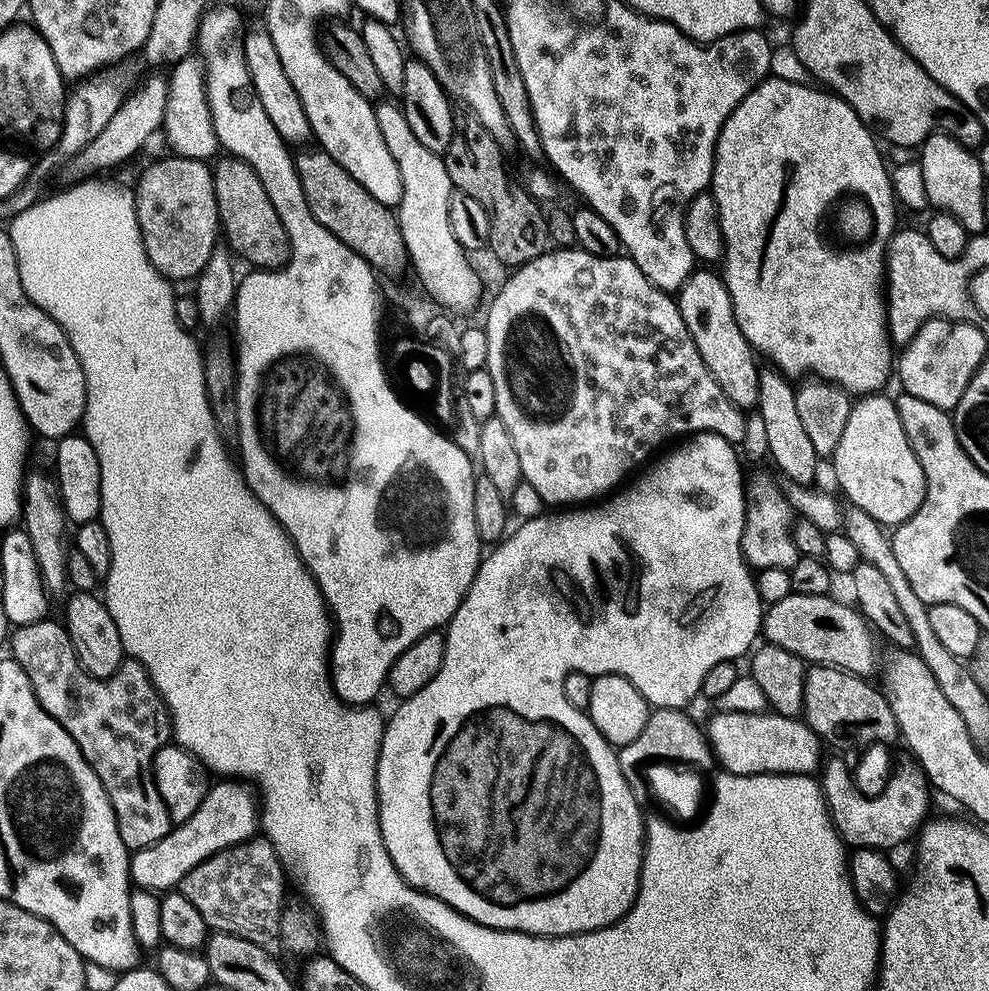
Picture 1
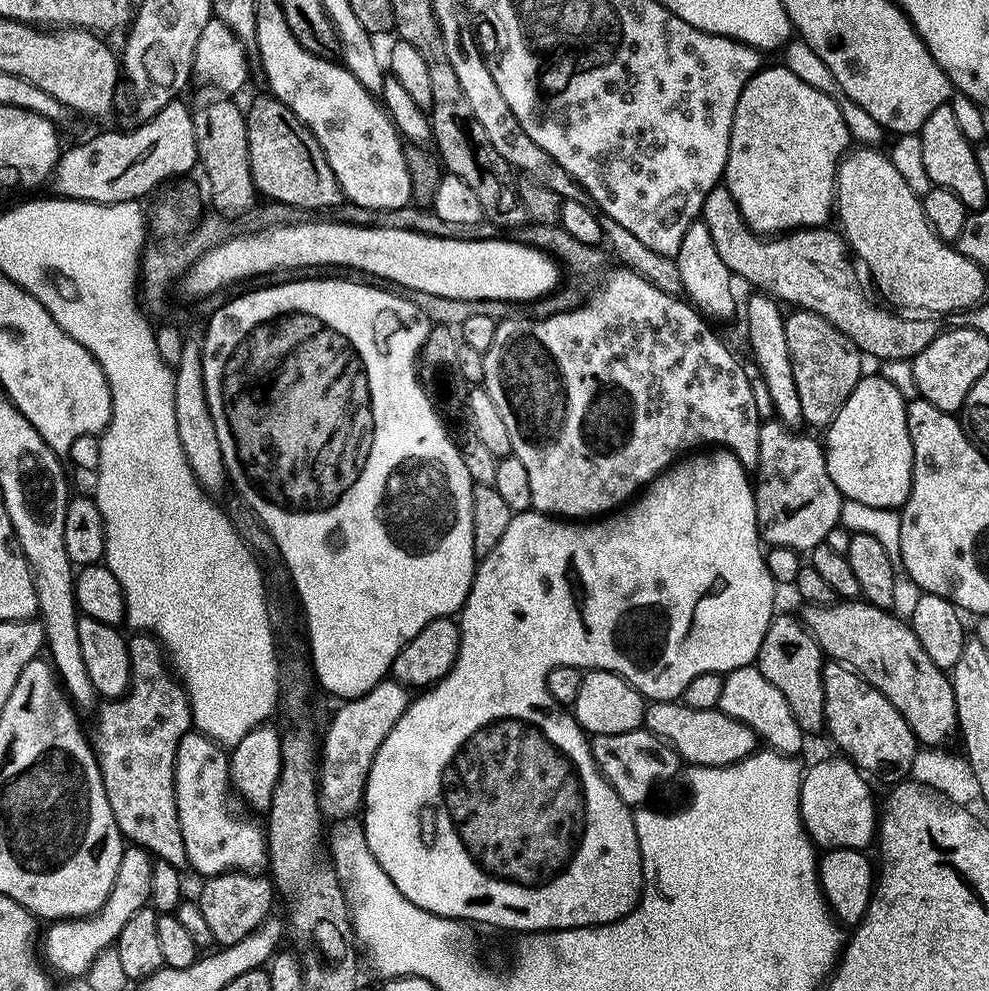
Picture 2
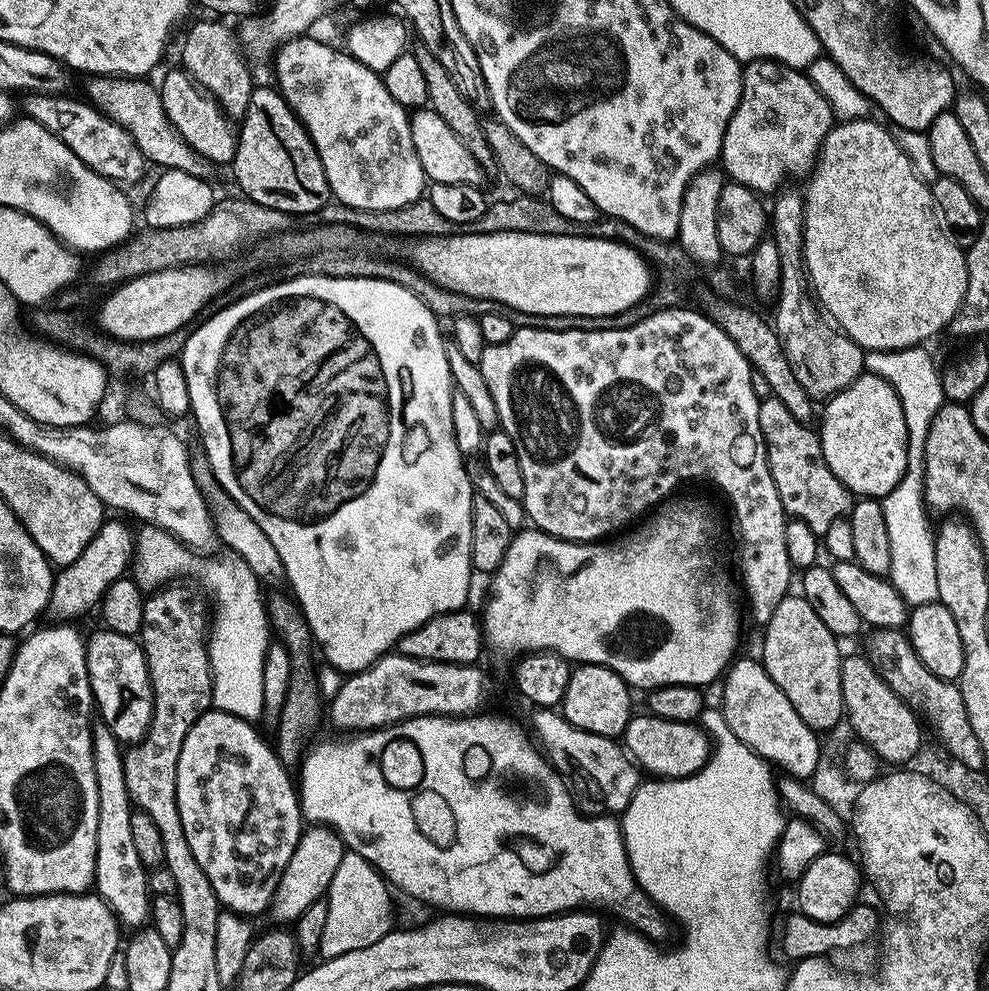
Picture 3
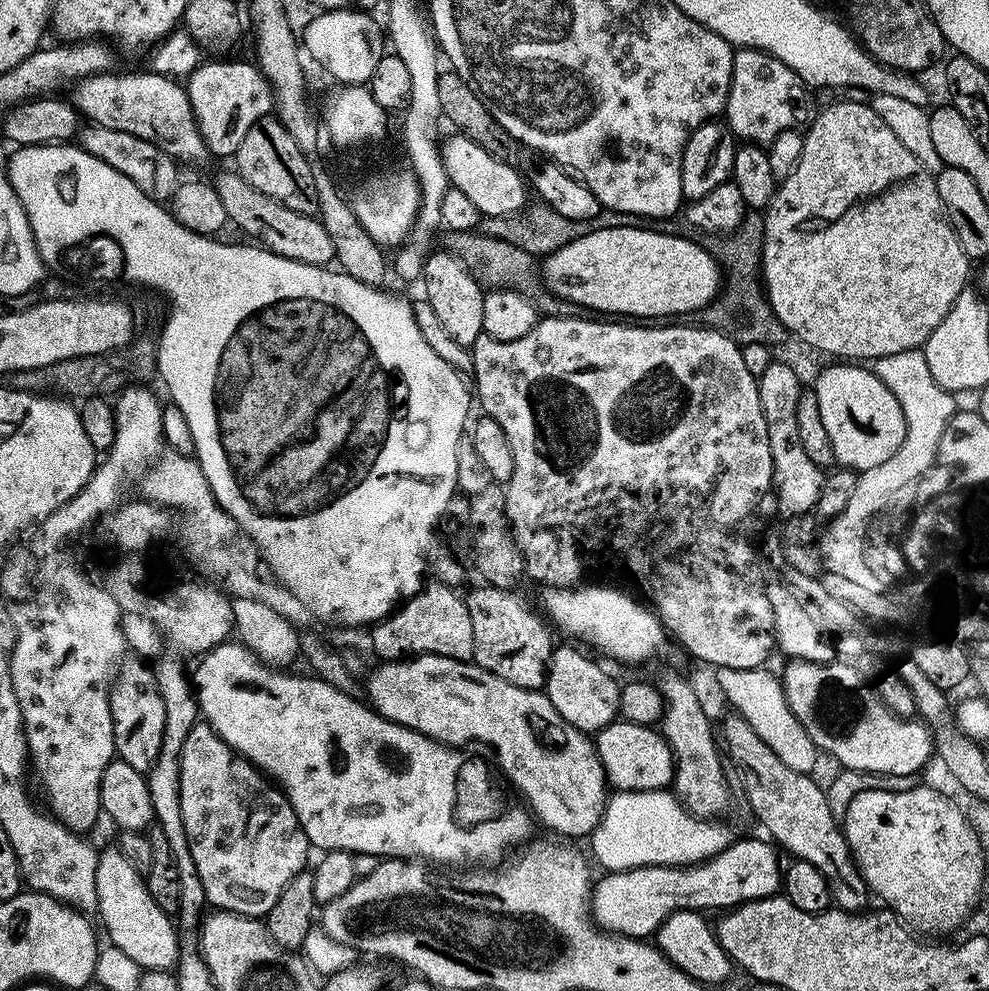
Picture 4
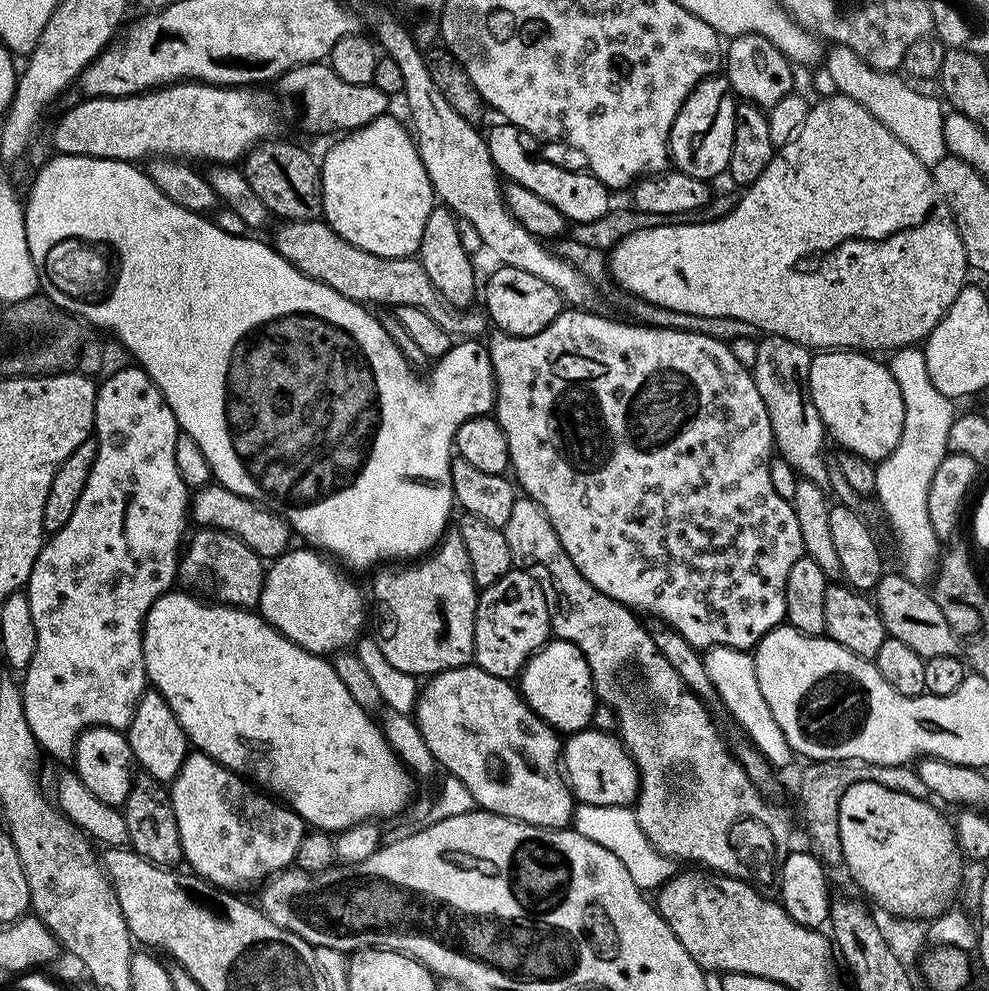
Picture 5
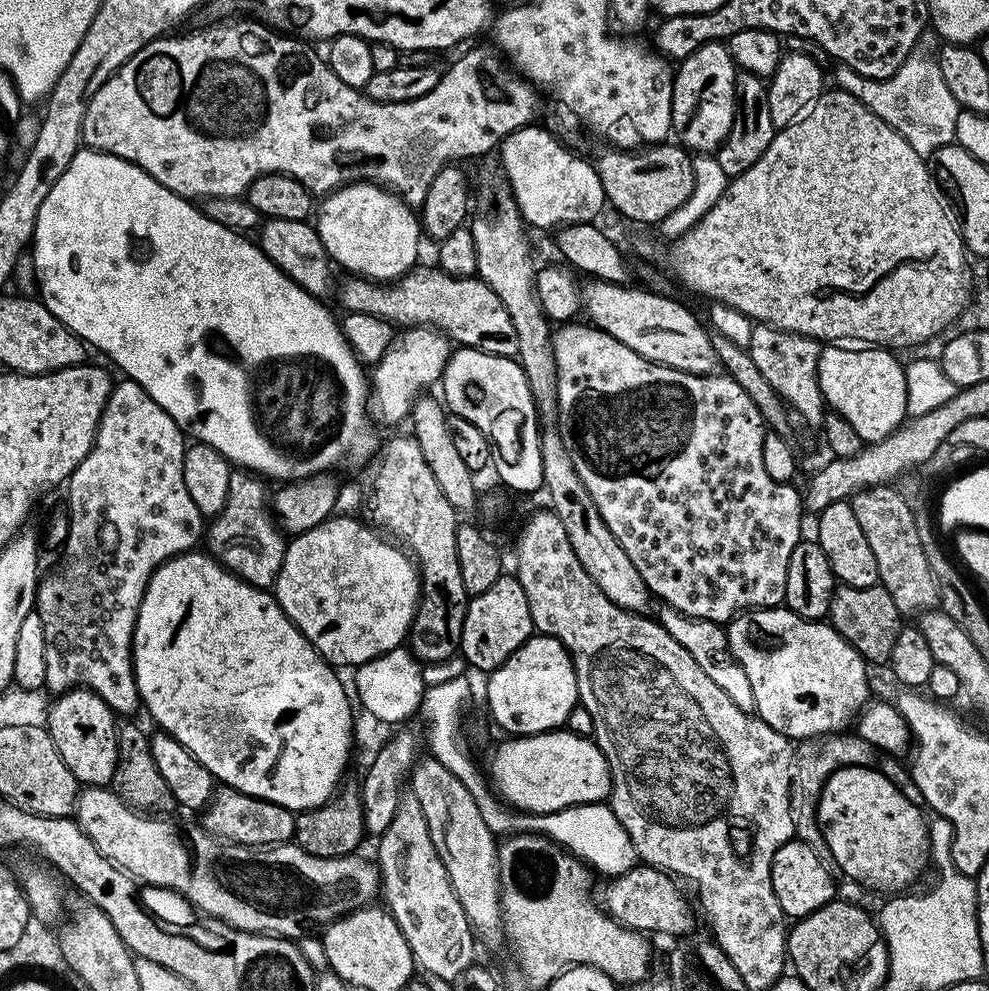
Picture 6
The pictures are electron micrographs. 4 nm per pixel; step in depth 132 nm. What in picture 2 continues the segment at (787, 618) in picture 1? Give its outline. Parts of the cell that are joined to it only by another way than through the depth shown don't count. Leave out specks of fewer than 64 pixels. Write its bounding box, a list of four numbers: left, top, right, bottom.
[802,598,958,747]

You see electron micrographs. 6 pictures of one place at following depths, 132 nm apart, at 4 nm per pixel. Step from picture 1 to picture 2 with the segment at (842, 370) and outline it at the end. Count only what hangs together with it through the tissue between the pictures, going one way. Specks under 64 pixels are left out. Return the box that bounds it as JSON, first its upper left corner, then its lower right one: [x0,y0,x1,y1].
[722,66,850,234]

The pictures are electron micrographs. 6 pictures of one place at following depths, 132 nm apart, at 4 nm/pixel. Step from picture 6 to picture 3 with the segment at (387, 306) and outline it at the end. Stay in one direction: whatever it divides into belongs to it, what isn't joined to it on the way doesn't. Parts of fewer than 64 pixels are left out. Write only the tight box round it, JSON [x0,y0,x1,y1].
[88,78,210,177]

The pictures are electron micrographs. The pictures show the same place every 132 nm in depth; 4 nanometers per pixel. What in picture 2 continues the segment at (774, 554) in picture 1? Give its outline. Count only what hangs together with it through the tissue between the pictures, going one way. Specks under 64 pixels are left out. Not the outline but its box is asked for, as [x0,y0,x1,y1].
[754,418,842,554]

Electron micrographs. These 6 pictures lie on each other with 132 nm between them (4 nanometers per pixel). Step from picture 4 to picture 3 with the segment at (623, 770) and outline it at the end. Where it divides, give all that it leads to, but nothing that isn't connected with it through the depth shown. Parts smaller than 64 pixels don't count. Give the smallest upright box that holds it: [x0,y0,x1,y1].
[622,714,710,780]

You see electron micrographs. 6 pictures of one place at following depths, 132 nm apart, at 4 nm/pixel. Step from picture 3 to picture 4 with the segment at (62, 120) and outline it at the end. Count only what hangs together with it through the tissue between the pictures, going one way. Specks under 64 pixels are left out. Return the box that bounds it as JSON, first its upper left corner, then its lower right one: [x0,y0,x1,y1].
[79,123,178,201]

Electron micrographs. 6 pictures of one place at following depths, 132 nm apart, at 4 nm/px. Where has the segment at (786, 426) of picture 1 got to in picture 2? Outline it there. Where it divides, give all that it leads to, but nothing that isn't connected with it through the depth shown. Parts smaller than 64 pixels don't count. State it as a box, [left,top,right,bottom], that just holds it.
[746,292,804,430]

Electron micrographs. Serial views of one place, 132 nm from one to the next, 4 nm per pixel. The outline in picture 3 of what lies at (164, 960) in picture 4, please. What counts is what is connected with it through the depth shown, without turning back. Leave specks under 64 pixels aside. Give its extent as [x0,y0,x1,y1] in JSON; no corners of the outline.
[92,722,151,930]

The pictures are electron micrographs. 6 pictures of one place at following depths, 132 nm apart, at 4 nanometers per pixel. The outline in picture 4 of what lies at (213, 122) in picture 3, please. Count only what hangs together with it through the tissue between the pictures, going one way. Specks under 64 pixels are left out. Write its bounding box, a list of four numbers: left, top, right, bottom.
[186,59,273,158]

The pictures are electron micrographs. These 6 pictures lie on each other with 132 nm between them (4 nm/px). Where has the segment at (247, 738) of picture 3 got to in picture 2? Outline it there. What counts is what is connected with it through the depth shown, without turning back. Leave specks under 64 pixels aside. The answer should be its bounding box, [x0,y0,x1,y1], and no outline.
[176,730,266,877]

